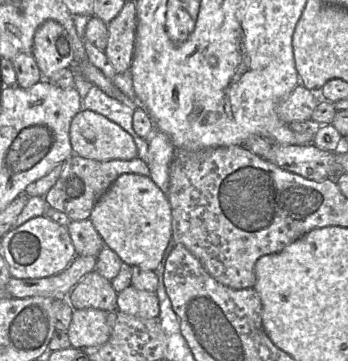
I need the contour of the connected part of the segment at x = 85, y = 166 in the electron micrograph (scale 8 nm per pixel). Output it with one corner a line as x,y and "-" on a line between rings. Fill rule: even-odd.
72,155
64,162
61,175
56,184
44,196
47,206
65,213
71,221
89,219
92,209
112,183
122,174
133,173
150,175
148,165
139,157
131,160
114,159
97,161

